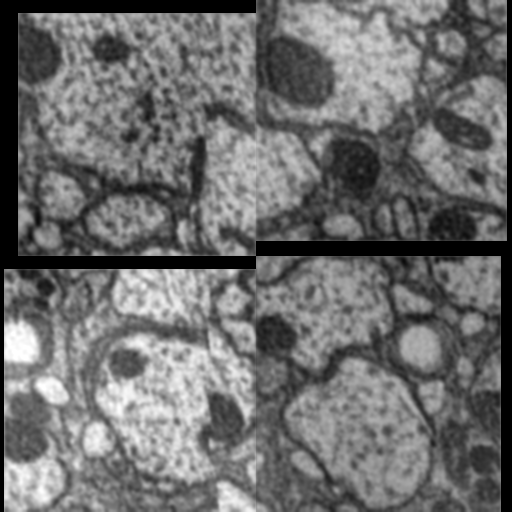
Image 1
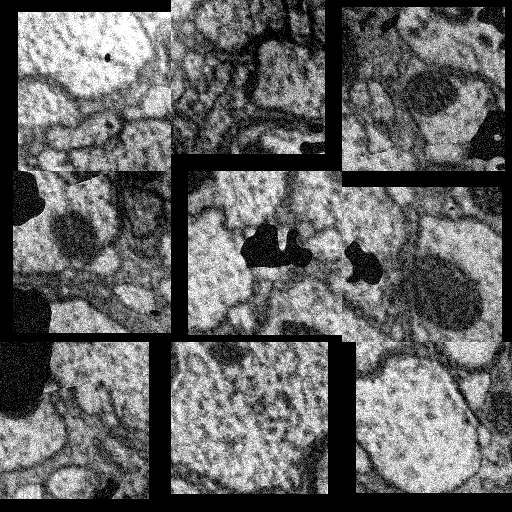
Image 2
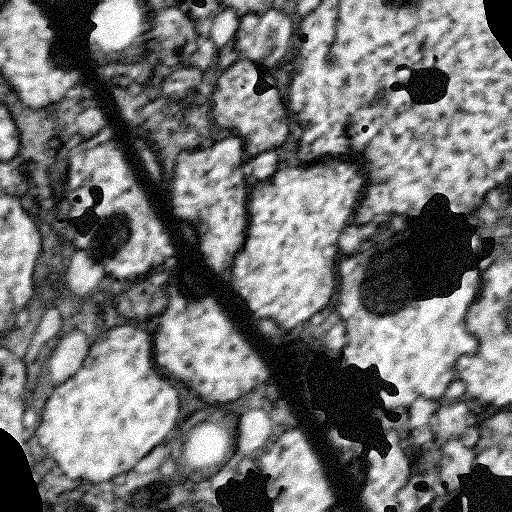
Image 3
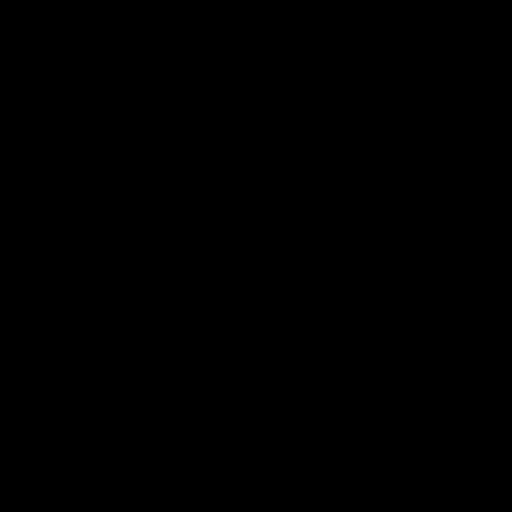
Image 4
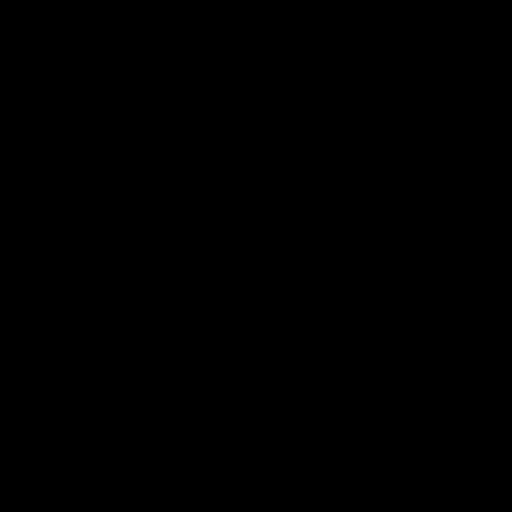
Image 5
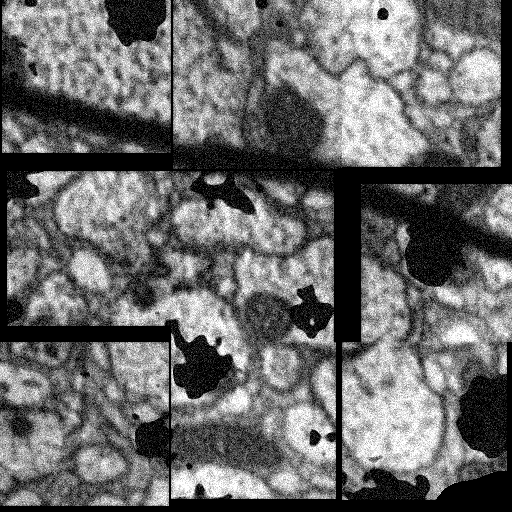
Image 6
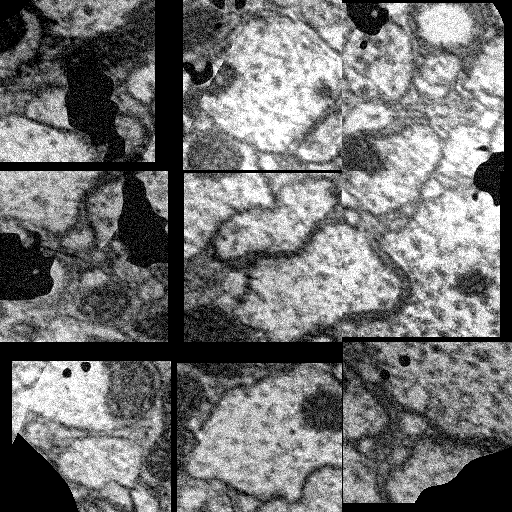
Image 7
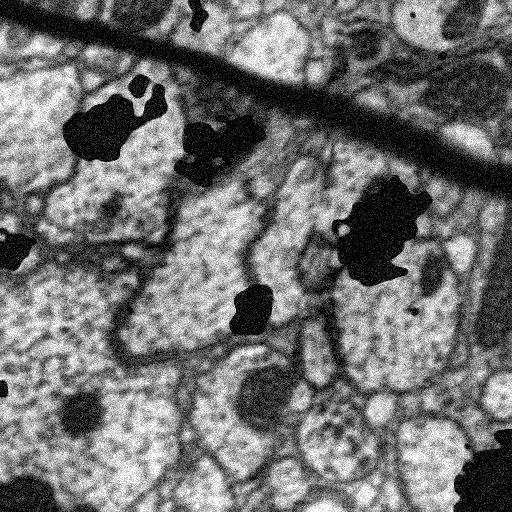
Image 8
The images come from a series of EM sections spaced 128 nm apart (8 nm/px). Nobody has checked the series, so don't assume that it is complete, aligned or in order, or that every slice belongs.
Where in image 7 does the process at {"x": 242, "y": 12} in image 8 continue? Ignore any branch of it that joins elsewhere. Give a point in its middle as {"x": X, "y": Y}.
{"x": 36, "y": 433}

